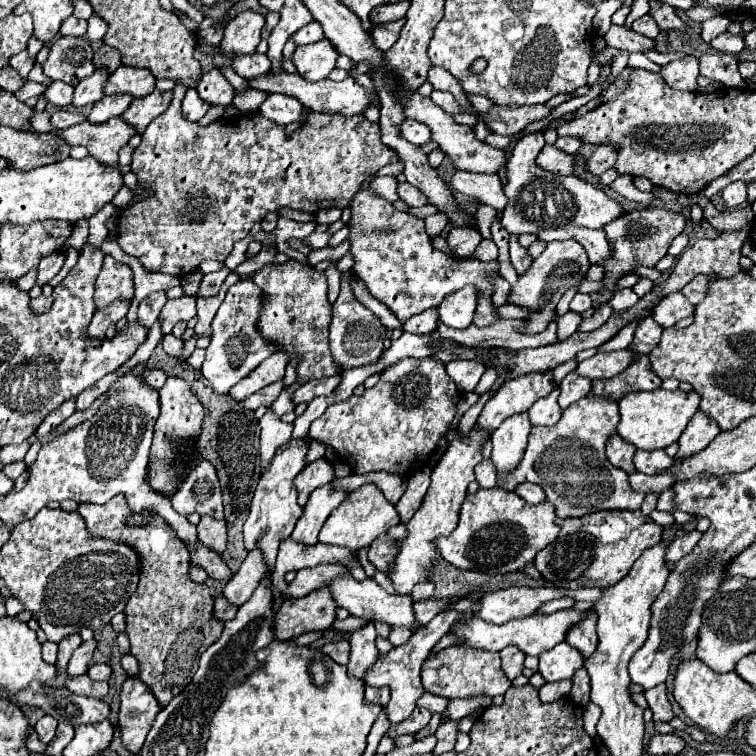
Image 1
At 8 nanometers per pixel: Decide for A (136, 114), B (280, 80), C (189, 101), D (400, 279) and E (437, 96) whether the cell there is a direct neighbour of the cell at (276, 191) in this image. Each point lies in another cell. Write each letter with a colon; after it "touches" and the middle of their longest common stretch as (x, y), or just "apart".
A: touches (161, 113)
B: touches (335, 113)
C: touches (181, 111)
D: touches (352, 197)
E: apart

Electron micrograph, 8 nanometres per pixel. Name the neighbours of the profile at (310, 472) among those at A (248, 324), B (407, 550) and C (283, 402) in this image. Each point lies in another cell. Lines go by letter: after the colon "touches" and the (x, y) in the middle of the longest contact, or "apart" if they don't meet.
A: apart
B: apart
C: apart

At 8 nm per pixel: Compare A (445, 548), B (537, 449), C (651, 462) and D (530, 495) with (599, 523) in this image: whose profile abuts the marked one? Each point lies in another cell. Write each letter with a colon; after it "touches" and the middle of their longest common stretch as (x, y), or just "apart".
A: touches (551, 541)
B: touches (597, 510)
C: apart
D: apart

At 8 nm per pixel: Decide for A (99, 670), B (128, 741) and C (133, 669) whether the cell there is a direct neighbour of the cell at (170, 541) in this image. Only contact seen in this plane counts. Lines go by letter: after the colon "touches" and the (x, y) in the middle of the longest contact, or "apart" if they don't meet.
A: apart
B: touches (150, 691)
C: touches (138, 661)

